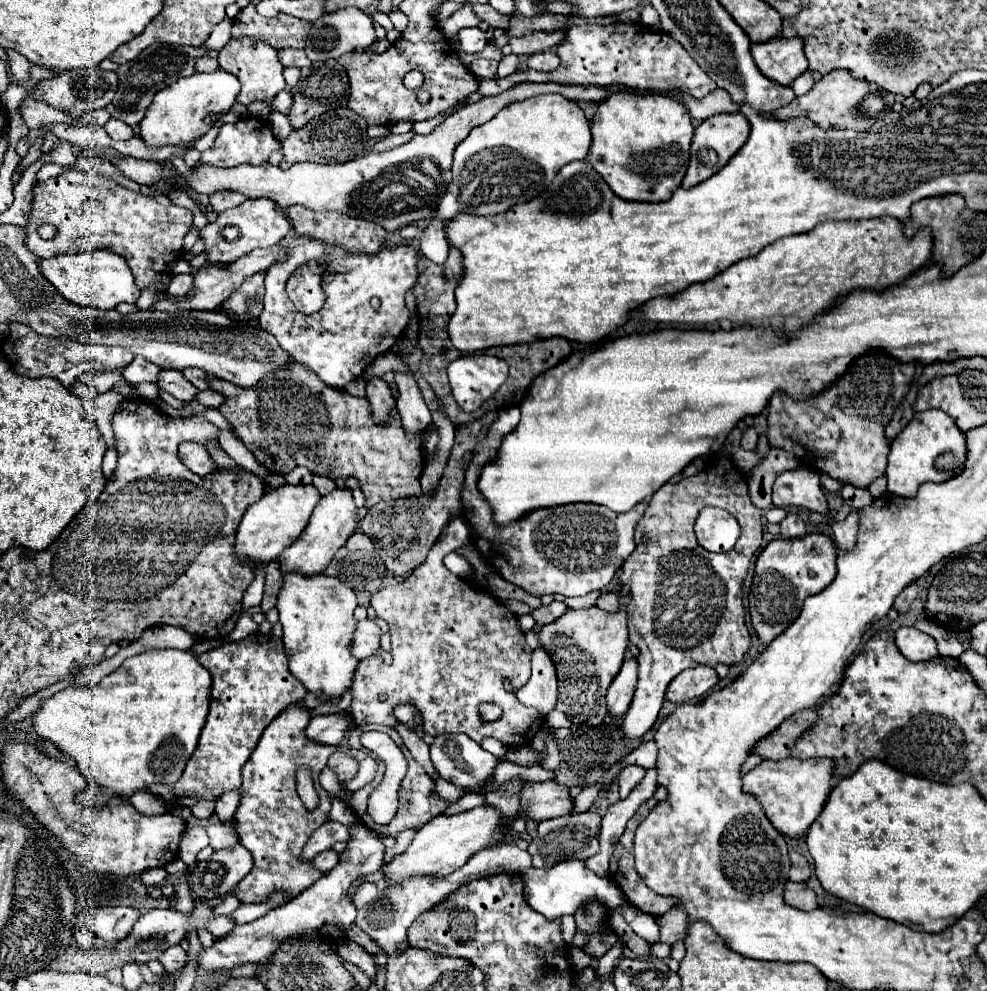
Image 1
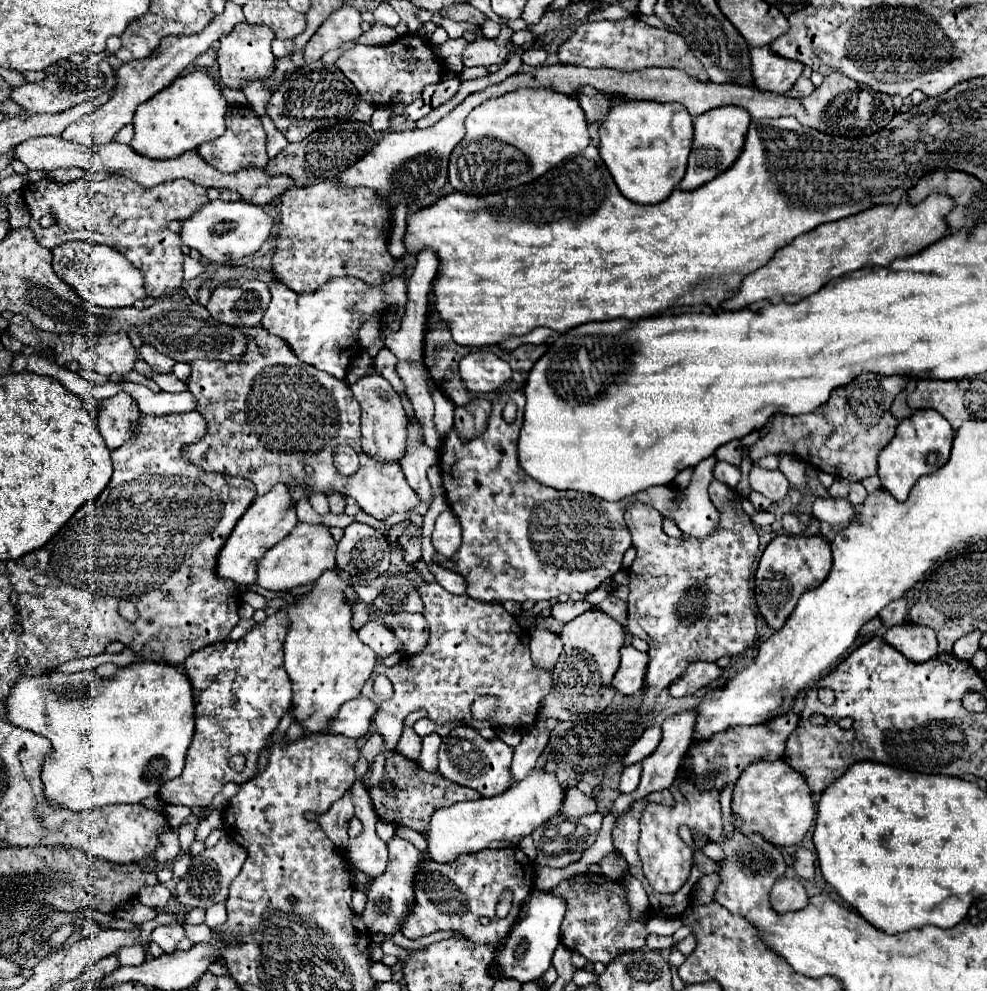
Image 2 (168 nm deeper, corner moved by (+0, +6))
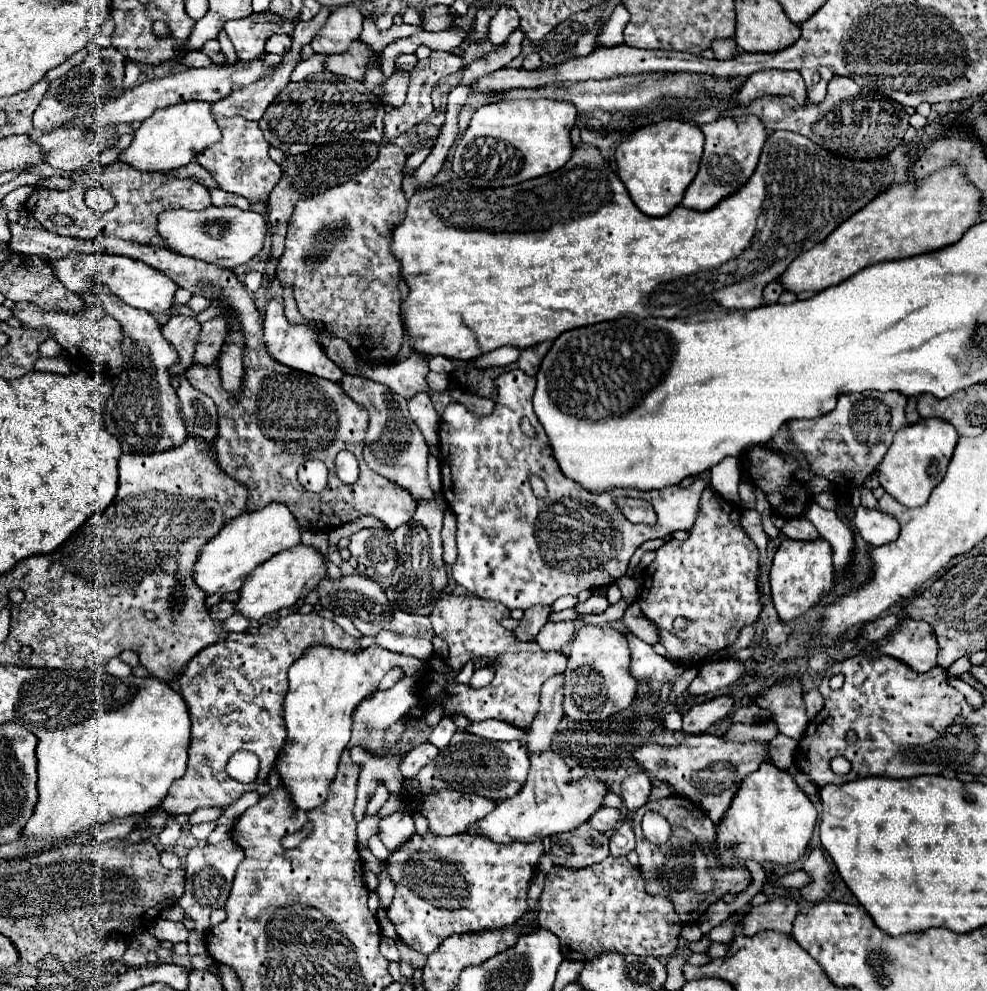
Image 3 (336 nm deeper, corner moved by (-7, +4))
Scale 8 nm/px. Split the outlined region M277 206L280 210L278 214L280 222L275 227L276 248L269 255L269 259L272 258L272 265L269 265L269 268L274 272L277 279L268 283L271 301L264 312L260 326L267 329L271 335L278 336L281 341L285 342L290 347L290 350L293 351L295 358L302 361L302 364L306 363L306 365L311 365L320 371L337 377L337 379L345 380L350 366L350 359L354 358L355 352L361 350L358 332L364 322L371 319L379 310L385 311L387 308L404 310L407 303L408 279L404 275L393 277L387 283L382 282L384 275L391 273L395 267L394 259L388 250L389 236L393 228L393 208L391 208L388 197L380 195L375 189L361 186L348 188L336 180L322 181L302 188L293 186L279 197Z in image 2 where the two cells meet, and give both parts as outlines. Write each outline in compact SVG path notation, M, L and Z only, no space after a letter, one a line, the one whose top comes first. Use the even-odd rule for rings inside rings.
M336 180L322 181L321 183L315 183L314 185L302 188L293 186L291 189L286 190L285 194L279 197L277 206L280 210L278 214L280 222L275 227L275 234L277 236L276 248L269 255L269 259L272 258L272 265L269 265L269 268L274 272L277 280L281 283L285 283L289 289L294 290L294 293L298 293L298 295L301 296L315 293L320 289L321 285L324 285L324 283L332 278L355 278L359 279L359 281L363 281L363 283L366 283L367 285L379 286L383 284L382 278L384 275L386 275L386 273L391 273L392 269L394 269L395 262L388 250L389 236L393 228L393 208L391 208L388 197L380 195L375 189L361 186L348 188Z
M404 275L396 276L387 283L371 286L355 278L332 278L315 293L301 296L276 279L268 283L271 301L260 326L285 342L302 364L345 380L350 359L361 350L359 329L379 310L404 310L408 299L407 280Z

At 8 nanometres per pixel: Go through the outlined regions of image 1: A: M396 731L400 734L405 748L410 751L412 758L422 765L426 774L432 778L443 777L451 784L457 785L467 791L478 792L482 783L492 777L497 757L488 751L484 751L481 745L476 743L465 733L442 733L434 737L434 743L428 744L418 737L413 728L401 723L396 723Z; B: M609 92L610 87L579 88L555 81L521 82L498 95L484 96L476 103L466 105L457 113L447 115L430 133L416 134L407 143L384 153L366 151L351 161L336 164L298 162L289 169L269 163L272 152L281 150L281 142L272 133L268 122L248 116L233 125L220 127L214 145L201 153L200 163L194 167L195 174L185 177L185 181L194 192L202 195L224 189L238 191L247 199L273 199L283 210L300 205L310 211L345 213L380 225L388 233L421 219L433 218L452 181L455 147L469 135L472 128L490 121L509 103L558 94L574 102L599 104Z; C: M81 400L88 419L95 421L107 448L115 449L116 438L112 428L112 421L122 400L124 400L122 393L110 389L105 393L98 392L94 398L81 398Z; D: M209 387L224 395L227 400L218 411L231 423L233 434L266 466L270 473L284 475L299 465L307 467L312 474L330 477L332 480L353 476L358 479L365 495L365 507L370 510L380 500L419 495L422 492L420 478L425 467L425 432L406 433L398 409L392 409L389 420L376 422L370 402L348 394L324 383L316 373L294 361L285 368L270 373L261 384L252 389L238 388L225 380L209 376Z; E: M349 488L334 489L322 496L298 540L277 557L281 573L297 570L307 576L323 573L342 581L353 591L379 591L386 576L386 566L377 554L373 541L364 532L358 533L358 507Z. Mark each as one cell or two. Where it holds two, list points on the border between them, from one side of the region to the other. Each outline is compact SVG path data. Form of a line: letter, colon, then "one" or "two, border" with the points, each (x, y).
A: two, border (429, 746), (428, 751), (431, 763), (439, 775)
B: two, border (200, 163), (218, 167), (230, 167), (240, 163), (254, 165), (268, 163)
C: one
D: one
E: two, border (354, 531), (336, 551), (323, 571)

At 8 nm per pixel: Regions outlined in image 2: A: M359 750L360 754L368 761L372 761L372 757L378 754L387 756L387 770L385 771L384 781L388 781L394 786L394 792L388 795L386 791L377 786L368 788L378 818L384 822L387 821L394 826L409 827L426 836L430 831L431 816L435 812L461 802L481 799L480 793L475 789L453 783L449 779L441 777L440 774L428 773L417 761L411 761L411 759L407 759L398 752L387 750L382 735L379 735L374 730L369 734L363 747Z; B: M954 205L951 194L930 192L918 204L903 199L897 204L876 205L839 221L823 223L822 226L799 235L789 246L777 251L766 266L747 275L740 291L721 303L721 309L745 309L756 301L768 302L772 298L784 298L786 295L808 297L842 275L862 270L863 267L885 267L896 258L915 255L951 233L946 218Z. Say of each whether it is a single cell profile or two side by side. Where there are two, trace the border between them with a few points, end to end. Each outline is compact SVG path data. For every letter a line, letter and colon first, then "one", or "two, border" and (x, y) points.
A: one
B: one

